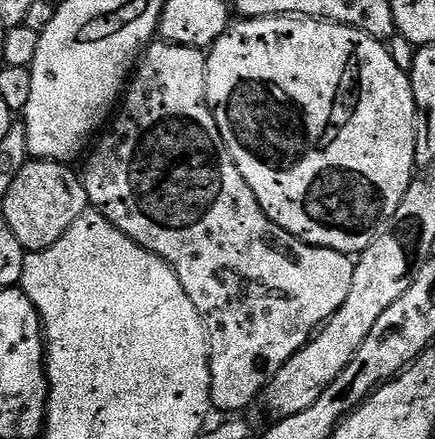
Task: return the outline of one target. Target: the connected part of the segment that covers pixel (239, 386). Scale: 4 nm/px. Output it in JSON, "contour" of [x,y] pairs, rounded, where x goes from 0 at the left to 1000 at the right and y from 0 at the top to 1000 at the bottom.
{"contour":[[[361,91],[343,100],[320,132],[308,164],[299,175],[299,191],[271,239],[271,255],[255,278],[257,296],[221,330],[211,351],[200,351],[202,369],[189,383],[193,433],[202,446],[205,469],[218,483],[232,485],[244,501],[271,526],[280,526],[317,554],[336,572],[361,576],[409,626],[409,645],[418,645],[418,663],[437,672],[437,690],[460,713],[469,731],[469,752],[478,759],[478,825],[483,827],[483,863],[487,866],[490,925],[552,923],[559,913],[579,913],[600,902],[602,888],[621,866],[621,854],[637,850],[651,836],[657,809],[683,804],[697,786],[717,774],[722,761],[743,743],[747,731],[763,724],[795,690],[795,672],[805,672],[805,645],[814,636],[818,615],[811,588],[795,576],[779,576],[766,567],[743,567],[729,558],[708,558],[685,547],[648,517],[639,517],[602,481],[593,453],[584,453],[584,435],[556,408],[556,390],[538,371],[510,308],[501,298],[501,280],[492,280],[492,262],[478,241],[474,216],[474,153],[478,141],[471,123],[455,112],[439,112],[425,103],[389,103],[382,93]]]}

